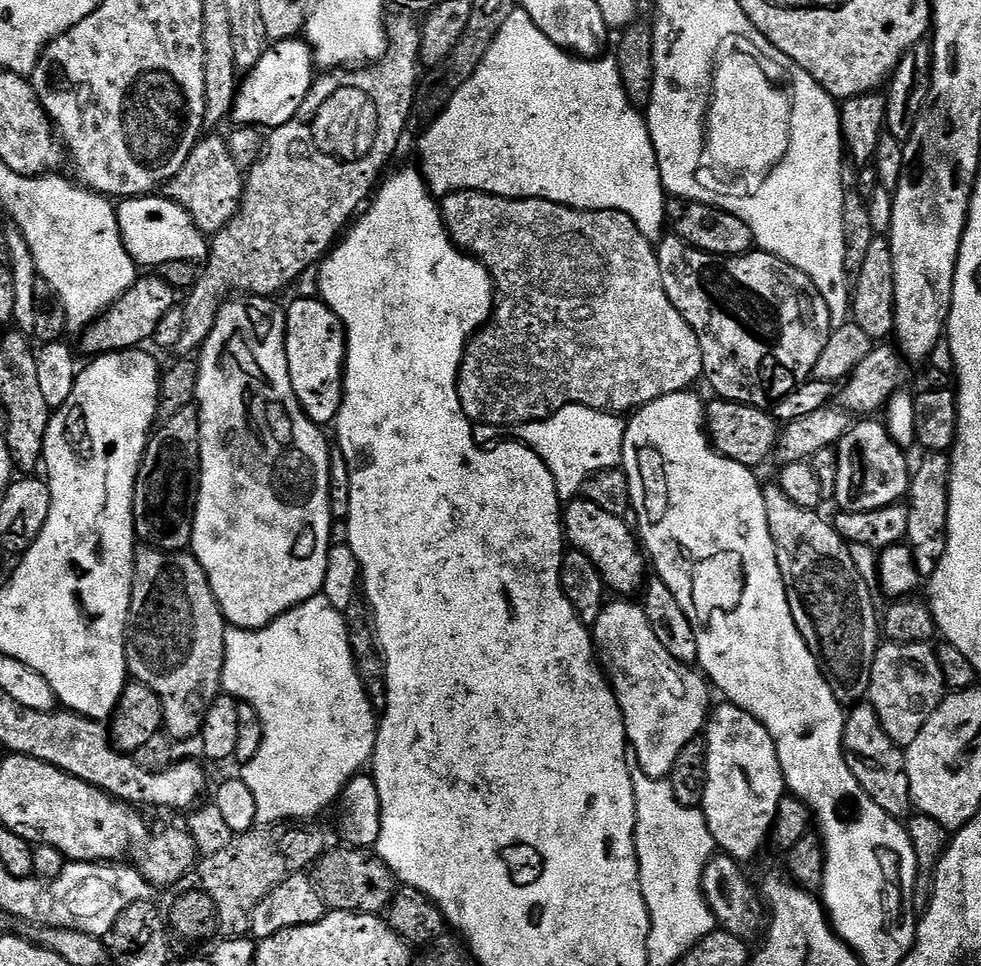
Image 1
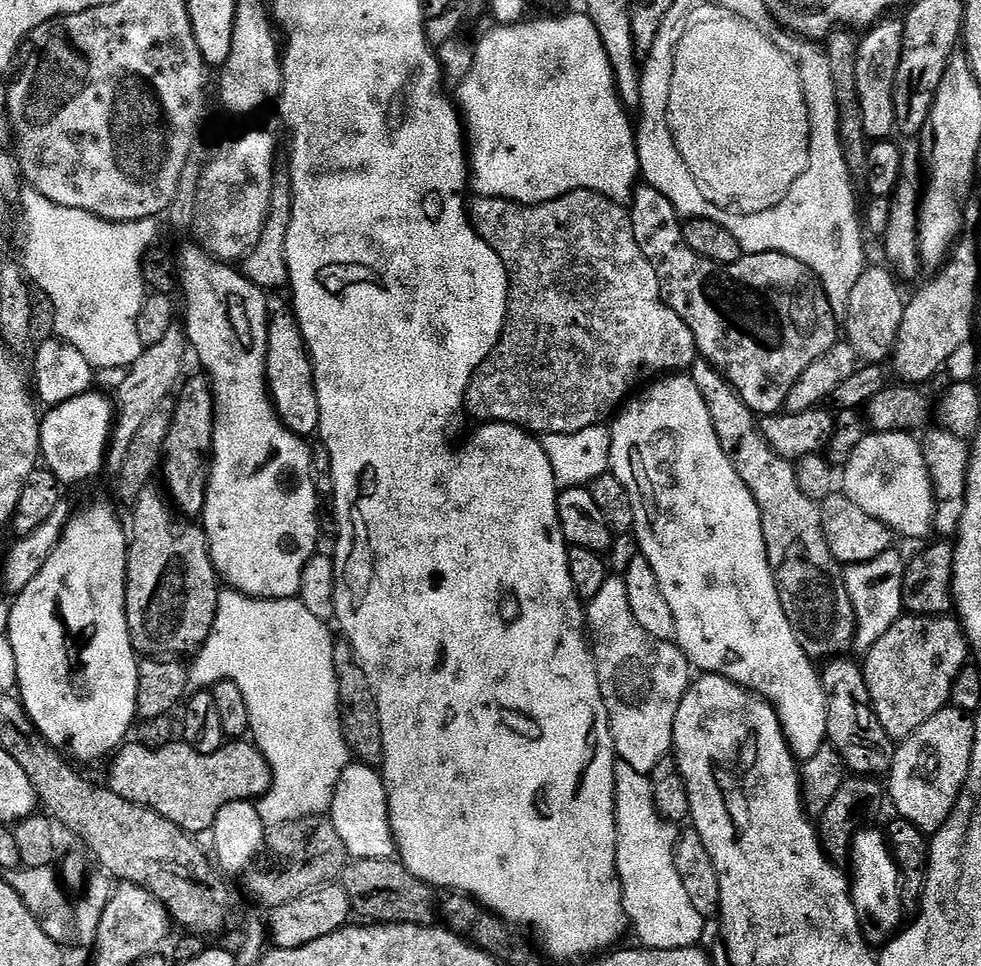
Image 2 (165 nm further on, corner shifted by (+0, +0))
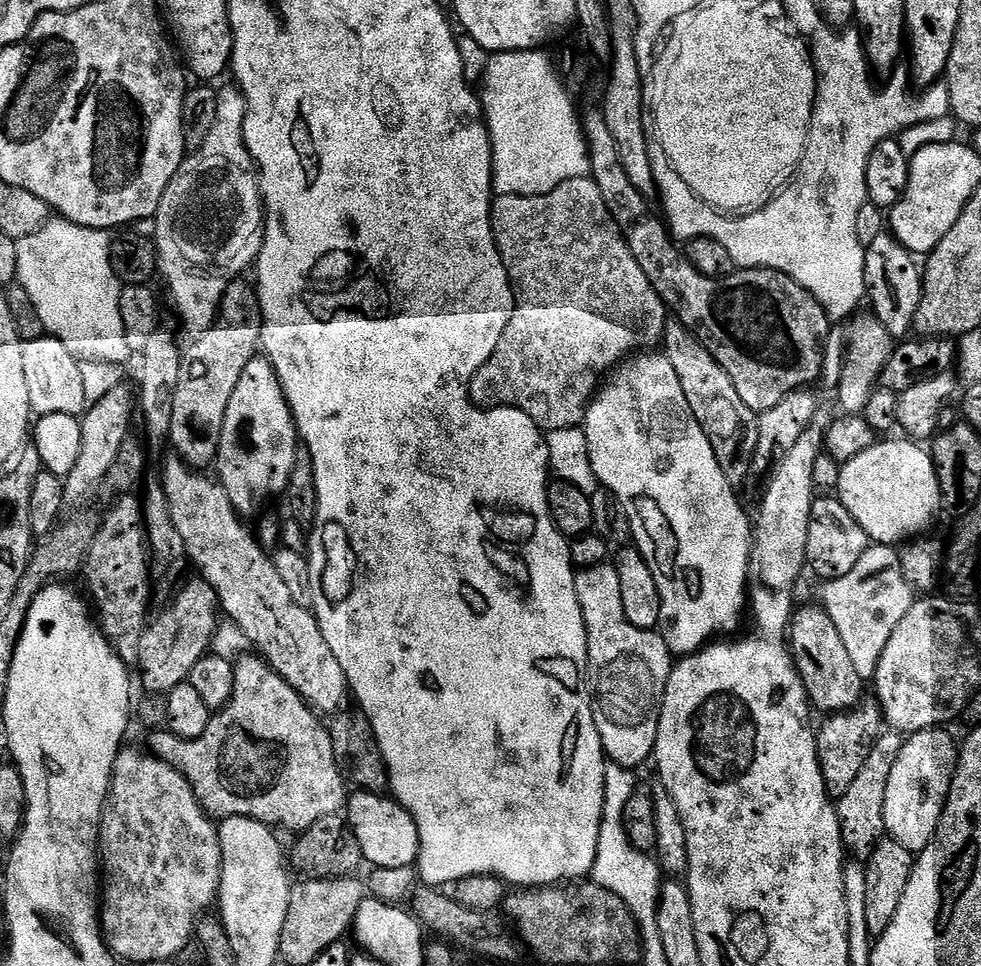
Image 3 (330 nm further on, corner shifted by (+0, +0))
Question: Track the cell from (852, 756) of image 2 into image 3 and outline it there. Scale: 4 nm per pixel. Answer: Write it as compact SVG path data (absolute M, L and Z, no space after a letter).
M808 606L795 609L791 625L786 633L786 643L792 653L792 661L800 671L811 707L821 708L824 714L855 709L865 695L866 681L854 670L846 645L838 634L838 627L831 621L827 610L823 606L804 607Z

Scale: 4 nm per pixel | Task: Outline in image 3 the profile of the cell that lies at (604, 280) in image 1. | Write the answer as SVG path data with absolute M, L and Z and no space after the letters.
M579 176L573 180L562 182L562 186L541 196L497 195L492 202L492 235L496 238L496 249L500 251L500 257L508 271L508 277L512 280L512 291L516 293L516 308L498 342L496 352L490 354L490 358L476 371L476 376L472 379L470 399L473 405L483 409L517 408L522 410L545 433L583 425L584 414L588 410L588 405L592 403L593 396L601 387L602 378L607 377L621 361L631 357L637 350L655 349L652 347L660 339L662 339L661 341L665 339L664 312L666 313L666 305L654 290L652 283L646 278L646 274L642 274L642 266L638 266L634 254L630 254L630 246L625 242L620 229L616 227L616 221L608 213L602 192L588 176Z

